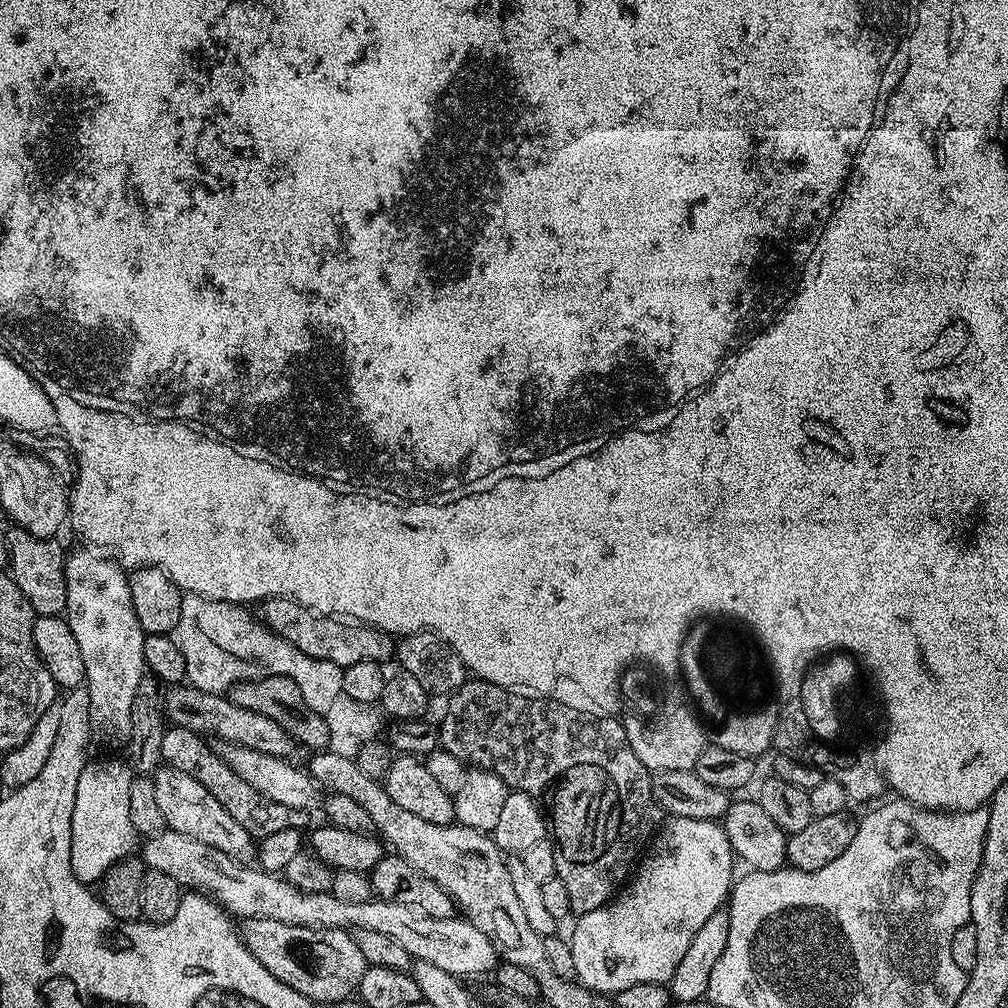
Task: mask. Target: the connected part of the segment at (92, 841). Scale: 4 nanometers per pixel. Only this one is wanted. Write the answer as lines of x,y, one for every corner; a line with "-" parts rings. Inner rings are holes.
89,759
86,766
82,768
81,777
78,778
74,811
71,814
70,866
74,870
74,878
89,886
99,885
115,864
131,857
138,848
138,834
133,830
133,823
130,822
130,786
134,773
131,765
121,760

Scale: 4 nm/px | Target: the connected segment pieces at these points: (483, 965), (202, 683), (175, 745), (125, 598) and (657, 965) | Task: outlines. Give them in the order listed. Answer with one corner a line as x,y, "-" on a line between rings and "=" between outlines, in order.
165,830
157,836
149,836
143,841
140,848
140,858
145,865
154,871
161,871
174,878
175,882
185,889
196,894
207,894
215,900
229,917
237,918
241,921
253,920
254,918
270,918
274,922
286,922
286,926
306,926
307,928
342,928
366,930
378,930
378,934
387,934
389,938
394,938
412,955
413,961
421,965
436,967
444,970
452,977
465,978
464,976
476,976
479,972
491,973
498,964
498,953
495,944
482,930
468,920
457,918
455,915
450,918
430,918
429,916
418,914
416,908
402,906
398,902
381,900
379,898
369,898
362,902
341,902
334,898
332,891
326,893
304,892
286,880
283,875
275,876
272,872
259,872
256,868
248,868
247,863
229,860
222,854
222,850
214,850
214,846
208,846
187,834
180,834
=
185,595
182,618
178,618
174,639
182,650
182,658
186,658
187,683
200,691
224,694
233,684
244,680
285,676
295,682
298,690
302,690
302,698
306,698
306,706
310,706
310,710
326,713
339,696
344,695
344,669
334,662
302,654
298,646
290,646
290,642
274,634
257,617
256,621
248,611
242,604
=
175,726
165,727
162,734
162,750
160,751
161,761
165,765
188,774
190,778
197,779
206,790
214,794
214,798
226,808
227,813
253,838
263,838
279,831
304,828
304,817
306,817
304,810
291,809
290,806
271,801
270,798
260,794
258,790
254,790
249,782
244,782
221,759
221,753
216,748
212,749
207,742
209,741
203,735
191,732
189,729
=
76,552
67,557
64,561
66,566
66,619
70,630
74,630
74,639
78,642
78,650
82,650
82,662
84,663
84,684
90,694
90,722
92,723
92,734
97,741
101,740
104,744
127,745
132,738
132,707
134,706
134,694
146,674
144,666
144,655
142,646
146,633
138,622
138,614
134,614
134,602
130,598
130,586
128,585
128,576
112,560
107,560
104,556
99,556
96,552
=
671,817
663,823
647,852
644,865
635,869
623,891
598,910
583,913
570,935
576,980
594,994
615,994
626,990
626,986
638,986
638,982
667,985
674,970
678,970
678,962
682,962
690,942
694,942
694,934
702,930
710,914
725,907
732,891
734,853
728,833
715,820

